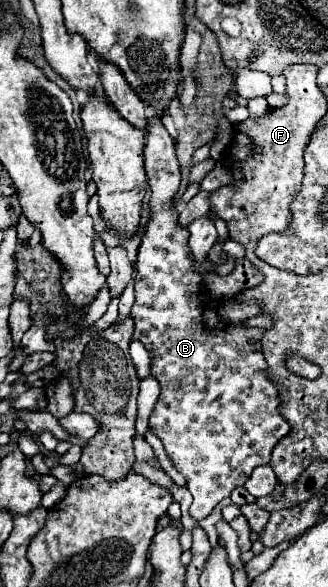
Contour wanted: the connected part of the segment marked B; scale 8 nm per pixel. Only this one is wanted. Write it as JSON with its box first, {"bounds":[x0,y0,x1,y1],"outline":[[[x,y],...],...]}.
{"bounds":[131,114,291,524],"outline":[[[155,114],[147,120],[145,134],[147,142],[143,148],[143,156],[147,182],[151,188],[151,220],[145,228],[135,262],[135,304],[131,308],[131,316],[135,320],[133,338],[141,340],[145,348],[153,352],[151,372],[161,384],[161,396],[149,418],[149,426],[161,438],[173,466],[187,478],[187,488],[193,496],[189,516],[199,524],[213,512],[213,508],[223,498],[231,494],[233,488],[243,486],[249,480],[253,468],[269,464],[275,444],[291,430],[291,426],[279,414],[277,388],[265,376],[267,364],[263,362],[263,354],[259,350],[259,336],[263,334],[263,330],[225,324],[219,320],[217,310],[213,310],[217,306],[211,304],[211,298],[203,284],[203,272],[213,266],[203,262],[199,274],[191,274],[187,228],[181,228],[177,224],[177,214],[171,204],[181,180],[179,162],[175,158],[175,142],[161,124],[161,118]]]}

